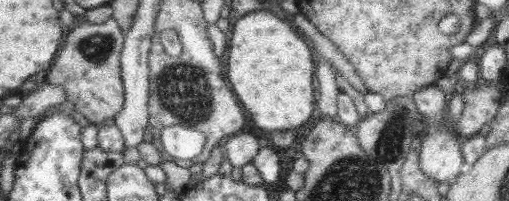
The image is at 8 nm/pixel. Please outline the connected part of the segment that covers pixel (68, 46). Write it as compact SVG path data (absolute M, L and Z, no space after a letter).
M113 17L102 24L80 21L66 31L61 48L47 71L45 82L65 90L67 101L75 105L74 110L93 124L113 120L123 110L125 92L120 55L124 36Z

